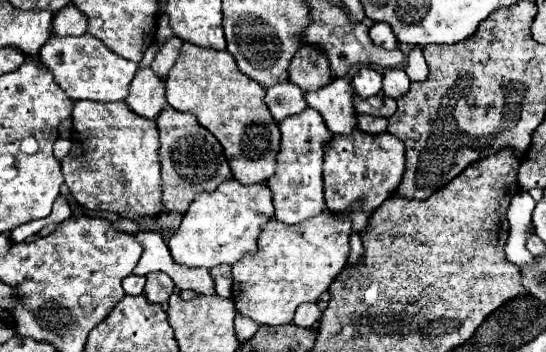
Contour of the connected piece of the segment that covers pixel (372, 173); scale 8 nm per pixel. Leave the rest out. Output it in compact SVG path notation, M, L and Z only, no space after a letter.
M356 127L350 135L334 135L324 147L324 195L330 213L352 213L356 203L362 203L364 213L372 215L388 197L392 197L404 175L404 143L392 133L378 133L376 137L360 133Z

